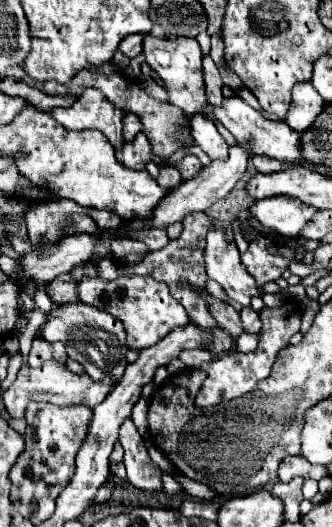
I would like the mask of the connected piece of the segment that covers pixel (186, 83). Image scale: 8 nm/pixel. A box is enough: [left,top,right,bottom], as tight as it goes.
[143,35,207,121]

